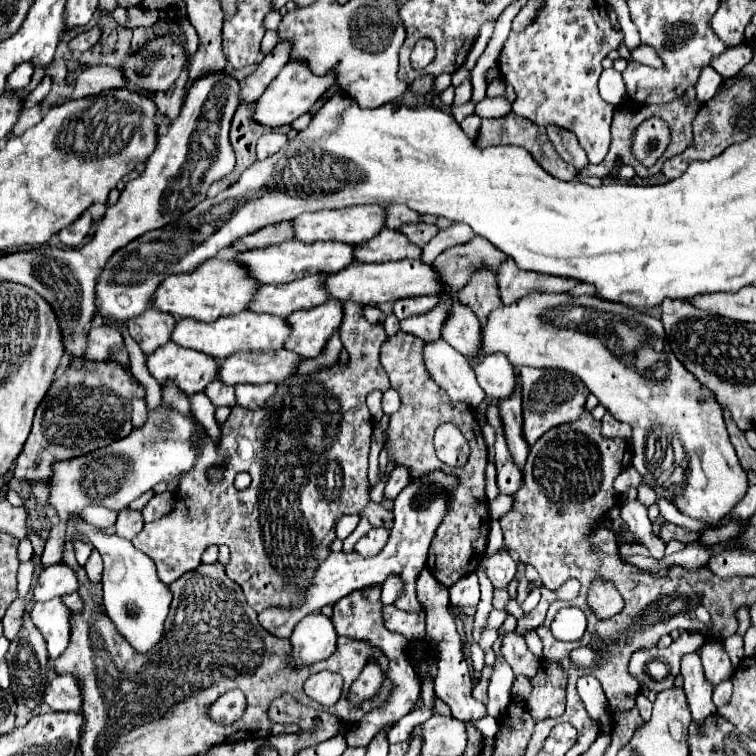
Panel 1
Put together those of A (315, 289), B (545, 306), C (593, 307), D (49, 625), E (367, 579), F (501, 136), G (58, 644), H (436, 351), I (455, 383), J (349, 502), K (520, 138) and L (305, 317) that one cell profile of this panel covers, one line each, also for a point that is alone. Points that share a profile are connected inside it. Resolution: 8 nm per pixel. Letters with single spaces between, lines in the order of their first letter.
A
B C
D G
E
F K
H I
J
L

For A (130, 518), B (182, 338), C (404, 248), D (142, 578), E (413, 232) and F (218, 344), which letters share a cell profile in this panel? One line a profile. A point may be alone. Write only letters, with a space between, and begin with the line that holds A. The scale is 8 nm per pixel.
A
B F
C
D
E

